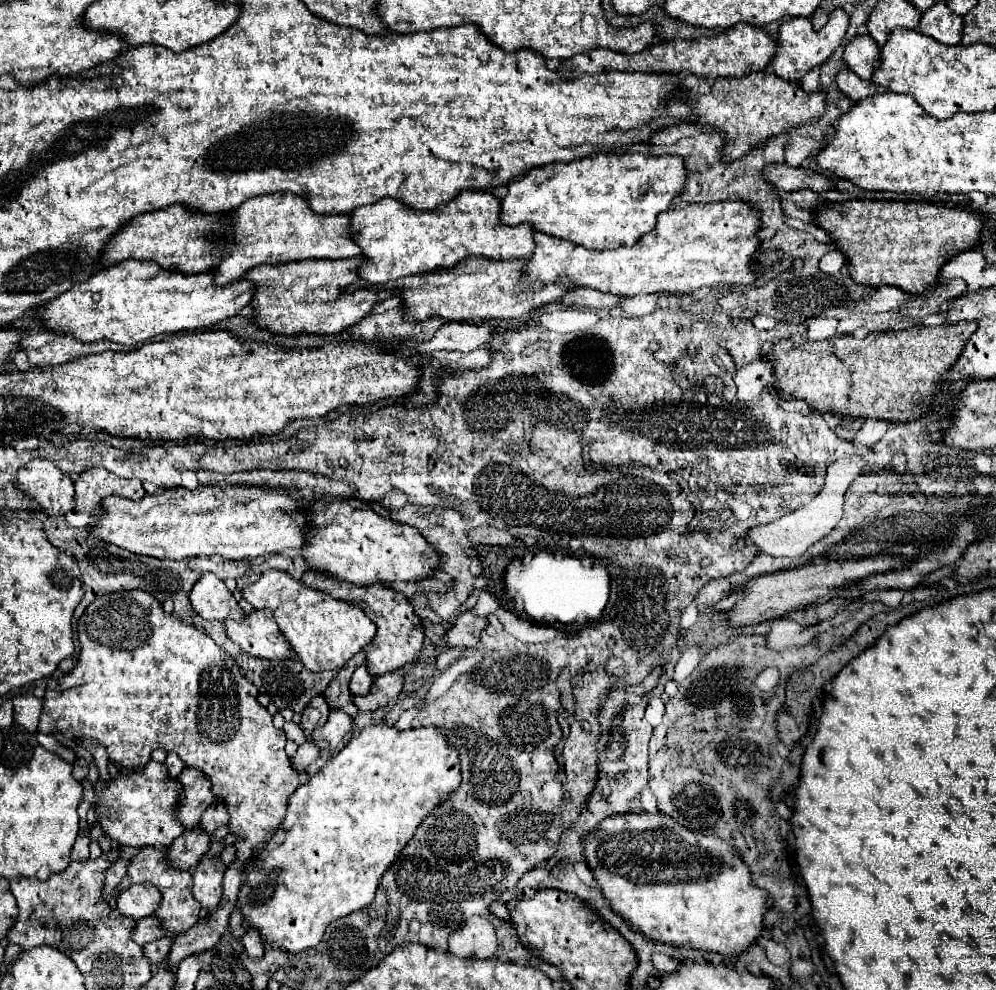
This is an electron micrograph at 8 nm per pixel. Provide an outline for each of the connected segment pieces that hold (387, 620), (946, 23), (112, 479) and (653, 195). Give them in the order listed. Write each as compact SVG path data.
M308 569L304 573L302 581L308 587L320 589L320 591L336 597L336 599L344 599L344 601L360 607L376 623L378 633L364 647L364 651L368 655L366 667L368 667L370 675L378 677L378 675L384 675L384 673L392 673L392 671L402 669L404 665L408 665L408 663L412 663L412 661L418 659L418 655L422 651L422 645L424 645L424 625L422 625L420 617L414 613L412 603L402 593L398 593L398 591L394 591L390 587L384 587L382 583L360 587L360 585L354 585L354 583L332 579L330 575L324 575L324 573L314 571L314 569Z
M936 3L922 13L918 31L944 45L958 45L962 33L962 17L952 13L946 3Z
M100 467L88 469L76 481L76 511L100 517L100 503L110 495L140 501L146 491L140 479L122 479Z
M594 153L590 157L580 157L570 163L550 163L534 167L520 179L508 183L508 195L500 199L500 223L520 225L528 223L534 231L572 241L586 249L604 251L616 247L632 247L642 235L654 229L656 215L670 209L672 199L684 189L686 169L680 157L654 157L644 153Z

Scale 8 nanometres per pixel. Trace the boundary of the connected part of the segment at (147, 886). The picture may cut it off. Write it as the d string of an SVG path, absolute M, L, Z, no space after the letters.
M140 883L132 885L118 897L118 911L132 919L142 919L148 915L154 915L160 907L160 891L152 883Z

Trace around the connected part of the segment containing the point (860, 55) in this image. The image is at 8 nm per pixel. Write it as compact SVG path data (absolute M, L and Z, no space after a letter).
M858 35L844 47L844 63L860 79L870 79L880 59L880 47L870 35Z

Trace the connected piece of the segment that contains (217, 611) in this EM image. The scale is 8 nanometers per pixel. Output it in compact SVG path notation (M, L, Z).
M204 573L198 579L198 583L190 591L190 601L192 601L194 611L202 619L216 619L216 621L234 619L234 621L240 621L246 617L244 609L240 609L234 595L226 589L224 581L220 581L212 573Z

